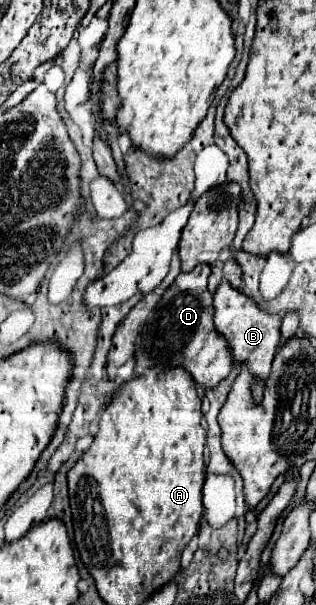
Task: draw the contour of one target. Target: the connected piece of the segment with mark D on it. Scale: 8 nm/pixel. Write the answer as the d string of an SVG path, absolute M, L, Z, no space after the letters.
M198 265L190 273L180 273L158 303L154 317L142 333L136 349L134 375L142 375L150 367L184 367L202 387L216 387L232 369L234 359L228 343L216 335L212 327L212 293L208 291L208 277L212 267Z

